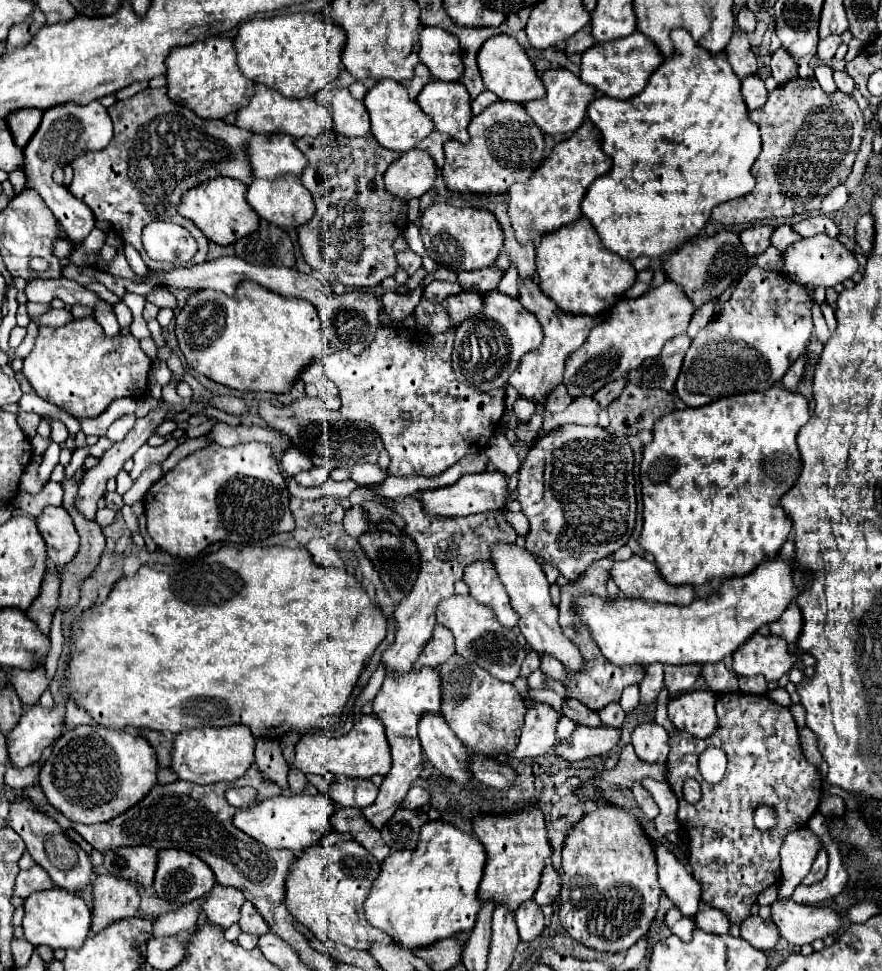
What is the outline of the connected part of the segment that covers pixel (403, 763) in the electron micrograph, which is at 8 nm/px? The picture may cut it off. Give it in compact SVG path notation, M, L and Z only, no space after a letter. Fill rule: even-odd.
M423 667L421 671L411 671L407 675L385 677L383 687L373 699L373 715L381 719L385 727L385 735L393 755L393 767L385 775L385 781L381 783L375 803L361 811L367 823L371 823L371 827L381 829L393 817L393 813L399 809L401 801L405 799L411 783L419 777L419 771L423 765L423 753L421 753L421 743L417 737L417 723L425 711L439 713L439 705L441 705L441 681L433 667Z

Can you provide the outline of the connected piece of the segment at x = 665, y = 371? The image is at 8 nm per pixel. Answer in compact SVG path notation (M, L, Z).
M679 335L671 339L659 357L647 359L647 363L641 363L631 375L627 375L627 381L639 387L649 387L649 389L665 389L673 391L675 379L681 371L683 357L691 345L689 335Z

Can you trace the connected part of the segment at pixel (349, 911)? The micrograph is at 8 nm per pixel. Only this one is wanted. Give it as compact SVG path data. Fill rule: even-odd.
M353 839L337 841L335 845L315 843L315 847L301 851L295 857L295 863L291 863L291 871L285 881L287 911L295 921L311 929L321 941L329 939L351 949L367 949L373 941L393 943L387 933L371 927L363 913L363 901L369 895L377 875L377 859Z

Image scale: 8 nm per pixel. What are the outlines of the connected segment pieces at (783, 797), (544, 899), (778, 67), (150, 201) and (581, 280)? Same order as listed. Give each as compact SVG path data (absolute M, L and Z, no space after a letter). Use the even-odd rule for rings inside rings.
M725 693L725 695L719 695L717 699L717 719L719 723L717 723L715 735L707 739L697 739L689 735L687 731L677 731L671 735L671 741L669 741L671 753L667 759L667 781L679 799L677 819L689 837L687 861L691 865L693 877L703 885L703 901L715 909L721 909L731 919L731 923L741 923L743 919L751 915L751 905L757 901L757 895L769 885L781 883L779 847L787 833L797 831L799 827L807 827L809 819L815 815L819 807L823 789L821 789L821 775L817 767L807 763L803 755L803 749L799 743L799 731L787 707L777 705L765 695ZM707 747L721 747L729 757L727 773L715 785L703 781L697 767L697 759ZM689 777L701 783L701 799L695 805L683 799L683 783ZM761 803L773 805L779 813L779 823L773 831L759 831L753 825L753 811Z
M547 865L547 867L543 869L541 883L539 883L533 899L537 901L537 905L551 905L551 903L553 903L551 897L559 895L559 889L561 889L561 885L559 885L559 875L557 875L557 871L553 869L553 865Z
M779 49L777 53L773 53L771 57L771 73L775 77L775 81L781 85L785 81L791 81L797 77L797 65L795 61L787 55L787 51Z
M145 89L125 101L117 101L109 109L109 117L115 125L113 141L101 149L73 159L73 183L69 191L91 207L95 219L109 221L113 231L133 245L149 269L173 269L173 265L157 263L147 257L141 243L141 229L151 221L171 221L183 225L199 245L195 263L207 259L207 237L187 219L177 213L181 195L191 187L215 179L233 177L245 185L253 183L247 151L243 141L251 139L251 131L227 125L219 119L199 119L191 109L173 103L167 97L167 89Z
M585 217L561 227L559 231L553 231L551 235L543 235L535 247L535 253L541 291L547 293L547 297L553 299L563 311L573 315L601 315L605 309L617 303L615 299L619 299L619 295L623 295L637 277L633 265L621 255L609 251L599 239L591 221Z

